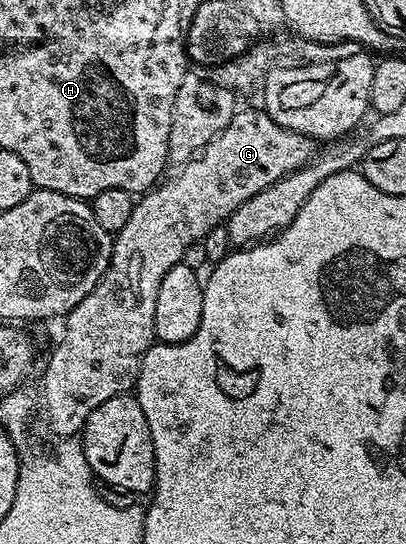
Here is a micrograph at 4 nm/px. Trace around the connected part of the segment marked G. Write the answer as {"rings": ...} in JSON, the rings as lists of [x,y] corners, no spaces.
{"rings":[[[240,109],[230,125],[226,125],[224,132],[206,144],[196,158],[183,164],[173,179],[165,178],[136,199],[130,221],[126,221],[126,225],[115,232],[106,273],[90,294],[82,297],[82,301],[78,301],[78,305],[74,305],[74,309],[63,316],[64,332],[44,369],[44,408],[40,415],[50,434],[70,437],[83,432],[84,422],[90,413],[94,413],[94,409],[98,409],[98,405],[102,405],[102,401],[110,401],[110,397],[131,392],[135,388],[142,357],[152,348],[156,339],[154,305],[158,301],[162,277],[166,277],[166,273],[170,273],[170,269],[183,260],[186,249],[192,243],[203,241],[215,226],[226,224],[244,201],[313,162],[312,147],[313,140],[278,125],[267,111]]]}

